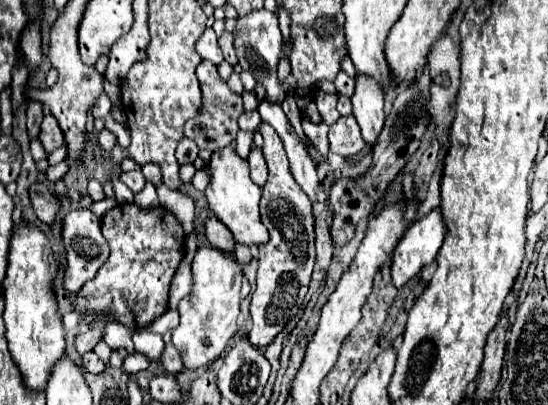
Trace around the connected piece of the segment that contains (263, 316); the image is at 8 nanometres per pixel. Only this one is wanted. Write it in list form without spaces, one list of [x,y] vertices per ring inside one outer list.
[[[266,121],[258,125],[258,131],[264,137],[264,157],[268,161],[268,181],[264,185],[264,193],[260,199],[260,215],[262,223],[270,233],[270,239],[262,243],[260,257],[258,257],[258,285],[252,295],[250,315],[252,315],[252,329],[248,341],[254,347],[268,347],[274,337],[284,329],[284,325],[298,313],[304,295],[308,291],[308,283],[314,269],[314,215],[312,215],[312,201],[302,189],[296,185],[290,169],[284,147],[280,145],[280,137],[274,127]]]

